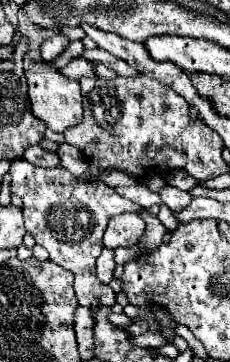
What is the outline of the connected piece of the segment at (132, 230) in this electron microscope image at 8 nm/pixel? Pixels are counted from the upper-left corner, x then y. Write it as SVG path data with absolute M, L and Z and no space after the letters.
M122 213L110 219L106 233L104 233L104 247L118 249L118 247L132 247L144 235L146 223L138 213Z

